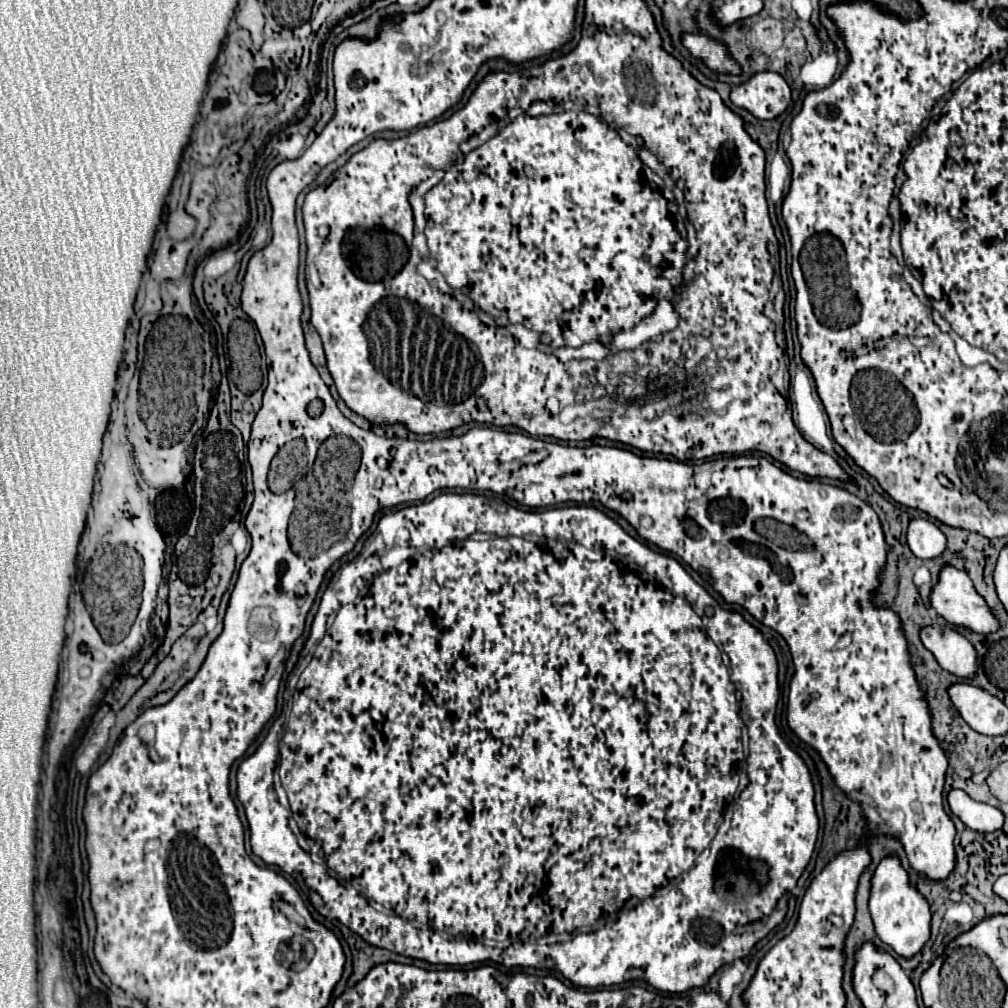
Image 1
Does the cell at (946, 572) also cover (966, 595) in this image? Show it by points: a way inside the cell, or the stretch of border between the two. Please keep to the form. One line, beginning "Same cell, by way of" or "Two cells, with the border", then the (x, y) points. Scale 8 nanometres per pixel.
Same cell, by way of (949, 590)

